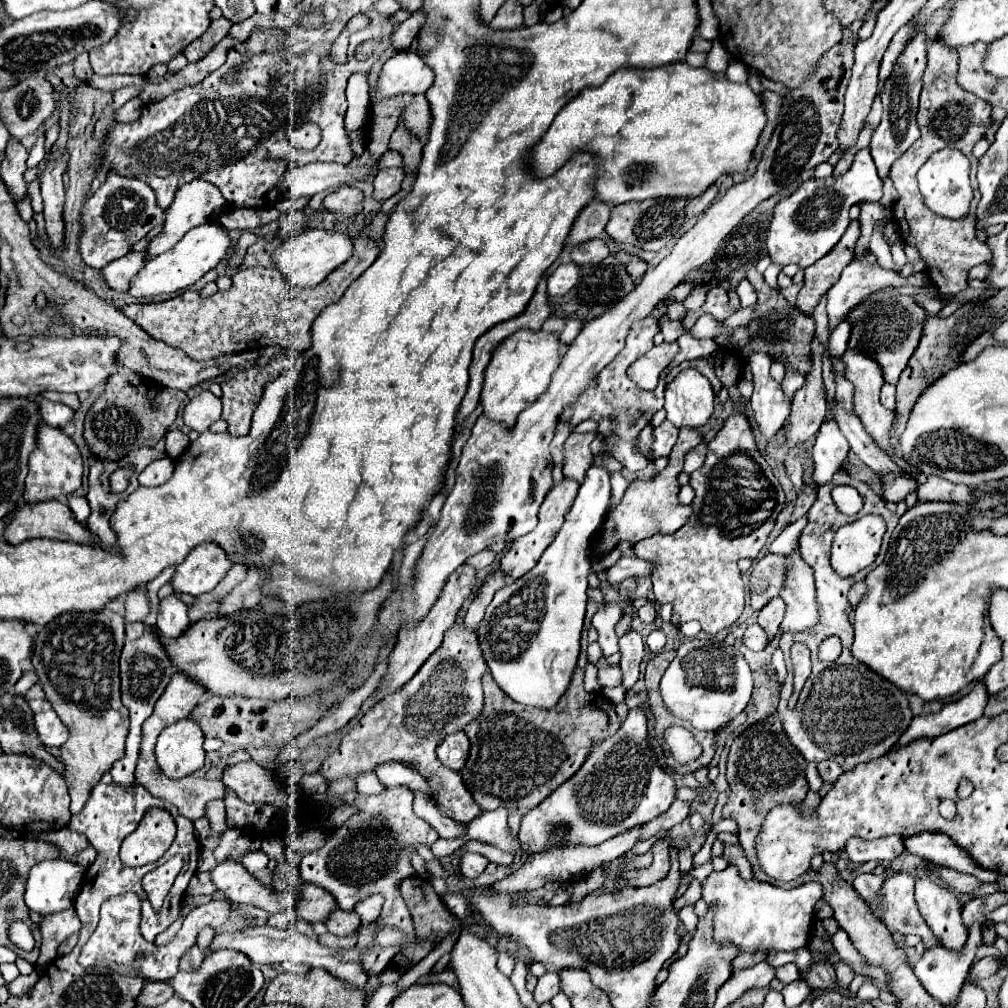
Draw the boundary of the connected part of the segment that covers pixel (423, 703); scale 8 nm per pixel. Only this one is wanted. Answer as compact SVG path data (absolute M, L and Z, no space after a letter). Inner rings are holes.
M455 622L443 638L439 650L417 670L417 676L409 680L401 690L389 694L377 706L373 706L355 726L343 736L339 748L323 762L321 774L333 782L339 778L357 778L363 772L373 772L383 762L401 762L417 766L425 776L431 790L437 794L437 806L443 816L457 822L471 822L481 810L469 790L465 788L461 774L445 768L435 754L437 744L447 734L461 732L473 722L483 708L481 678L487 670L485 658L479 648L477 632L465 628L463 622ZM441 792L445 792L445 806L441 804Z

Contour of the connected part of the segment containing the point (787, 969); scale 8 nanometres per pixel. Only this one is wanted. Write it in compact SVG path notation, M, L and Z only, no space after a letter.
M785 964L781 968L777 968L777 978L783 982L783 984L789 984L789 982L795 982L795 980L801 980L801 972L795 964Z

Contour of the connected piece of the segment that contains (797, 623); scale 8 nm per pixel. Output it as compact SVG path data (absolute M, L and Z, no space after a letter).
M799 542L791 554L785 554L787 560L787 576L785 588L781 590L781 598L787 606L785 620L781 630L805 630L817 622L819 606L815 602L815 584L813 584L813 570L801 558Z

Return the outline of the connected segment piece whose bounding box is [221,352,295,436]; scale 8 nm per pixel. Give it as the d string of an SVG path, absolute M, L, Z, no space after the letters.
M289 352L289 354L279 354L279 356L275 356L269 364L265 364L265 366L251 366L251 368L247 368L247 370L235 374L235 378L225 380L225 382L221 384L221 388L223 388L223 396L221 396L223 414L221 414L221 416L223 416L223 420L229 422L229 434L233 434L233 436L245 436L245 434L249 432L253 410L255 410L255 406L259 404L259 400L261 400L261 396L263 396L263 386L265 386L269 380L277 378L277 376L279 376L285 368L289 368L293 362L295 362L295 354L293 354L293 352Z

